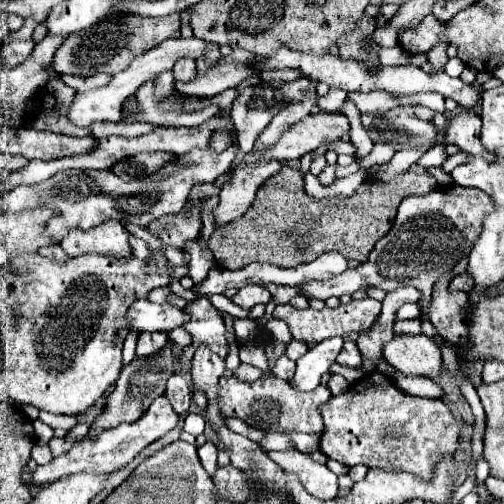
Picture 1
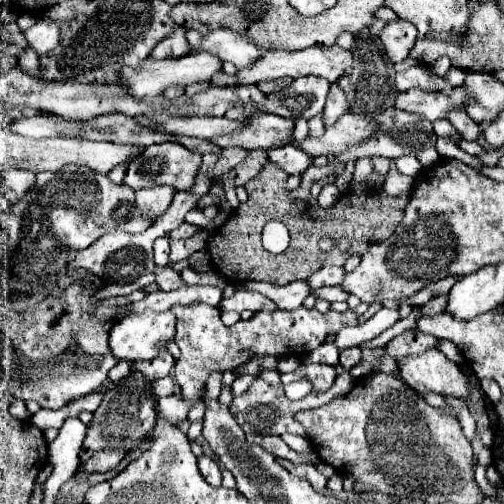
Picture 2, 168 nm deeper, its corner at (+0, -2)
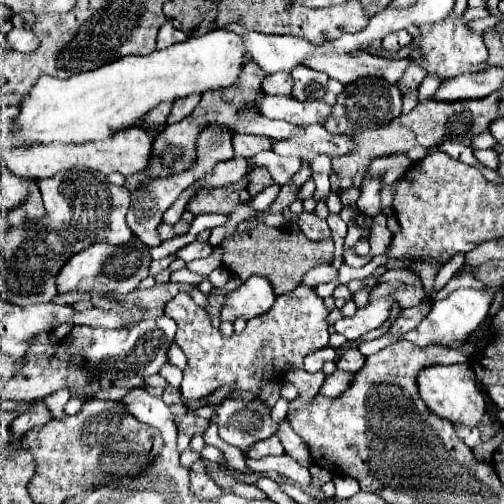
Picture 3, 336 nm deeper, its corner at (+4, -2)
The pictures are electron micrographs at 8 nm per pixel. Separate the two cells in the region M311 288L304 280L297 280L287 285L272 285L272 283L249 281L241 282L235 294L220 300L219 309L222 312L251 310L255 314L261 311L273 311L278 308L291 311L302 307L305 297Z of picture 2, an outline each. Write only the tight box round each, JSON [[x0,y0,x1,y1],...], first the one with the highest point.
[[240,280,311,311],[218,287,276,314]]

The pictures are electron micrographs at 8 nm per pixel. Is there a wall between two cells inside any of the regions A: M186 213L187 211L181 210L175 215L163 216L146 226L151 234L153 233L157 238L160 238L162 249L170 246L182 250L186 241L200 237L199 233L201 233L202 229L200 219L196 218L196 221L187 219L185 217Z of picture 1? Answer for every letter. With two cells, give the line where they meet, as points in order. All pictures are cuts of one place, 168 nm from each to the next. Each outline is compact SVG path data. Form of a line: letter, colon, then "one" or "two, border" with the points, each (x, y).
A: one

